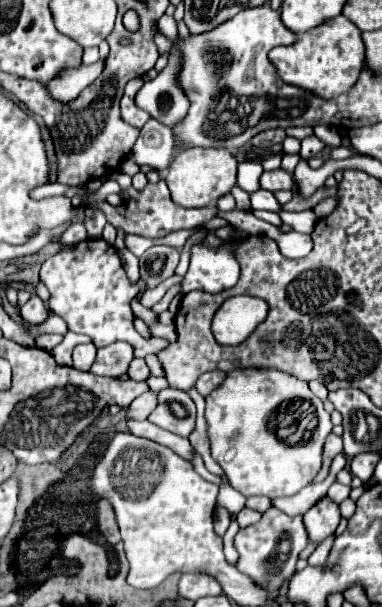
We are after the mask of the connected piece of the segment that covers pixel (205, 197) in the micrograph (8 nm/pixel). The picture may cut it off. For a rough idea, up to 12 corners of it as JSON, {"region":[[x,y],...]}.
{"region":[[189,148],[169,164],[171,198],[201,208],[231,192],[237,158]]}

